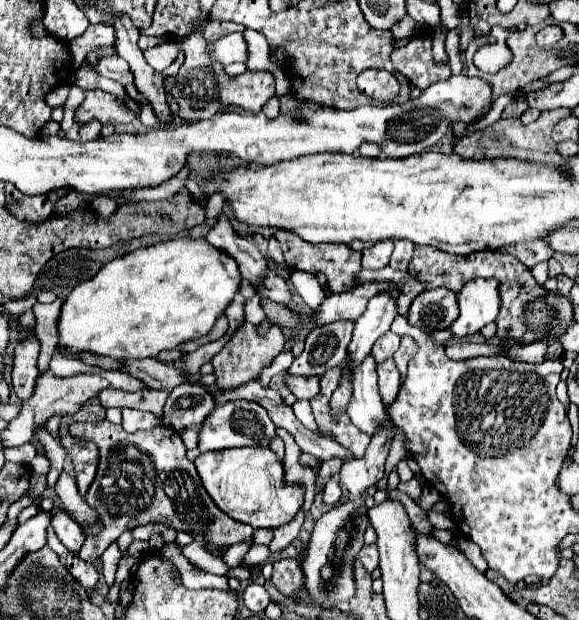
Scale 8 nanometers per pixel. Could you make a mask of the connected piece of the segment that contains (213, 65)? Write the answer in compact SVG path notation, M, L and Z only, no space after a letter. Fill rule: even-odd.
M199 34L187 36L181 44L185 52L185 62L175 76L175 84L171 88L171 96L179 104L177 116L183 122L197 122L211 118L217 112L215 102L219 100L223 106L239 106L247 112L259 112L271 96L275 96L275 78L269 72L243 72L235 78L223 80L223 64L215 62L209 50L209 42L201 40Z

